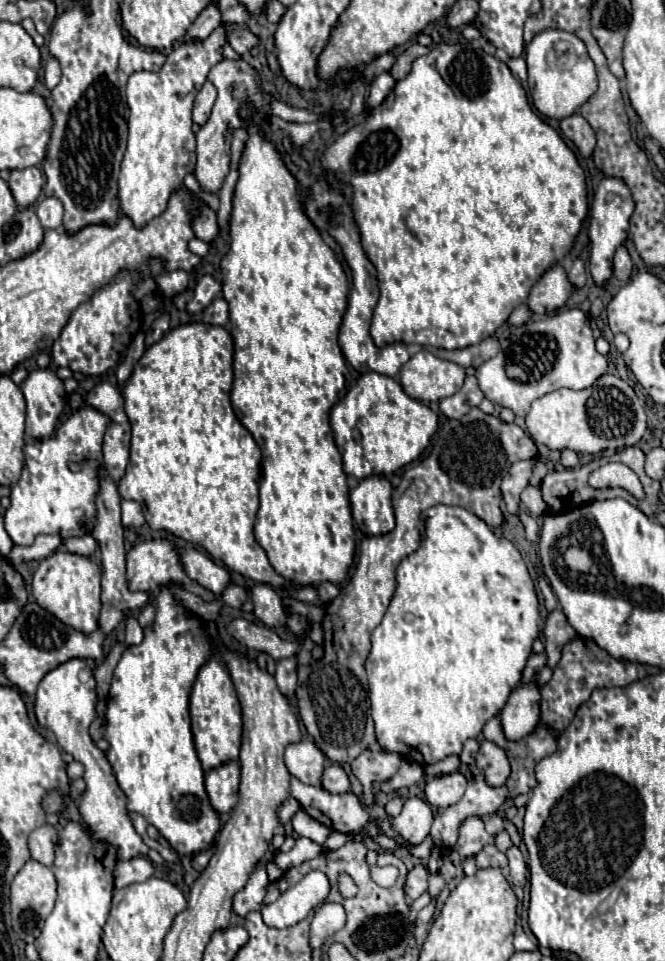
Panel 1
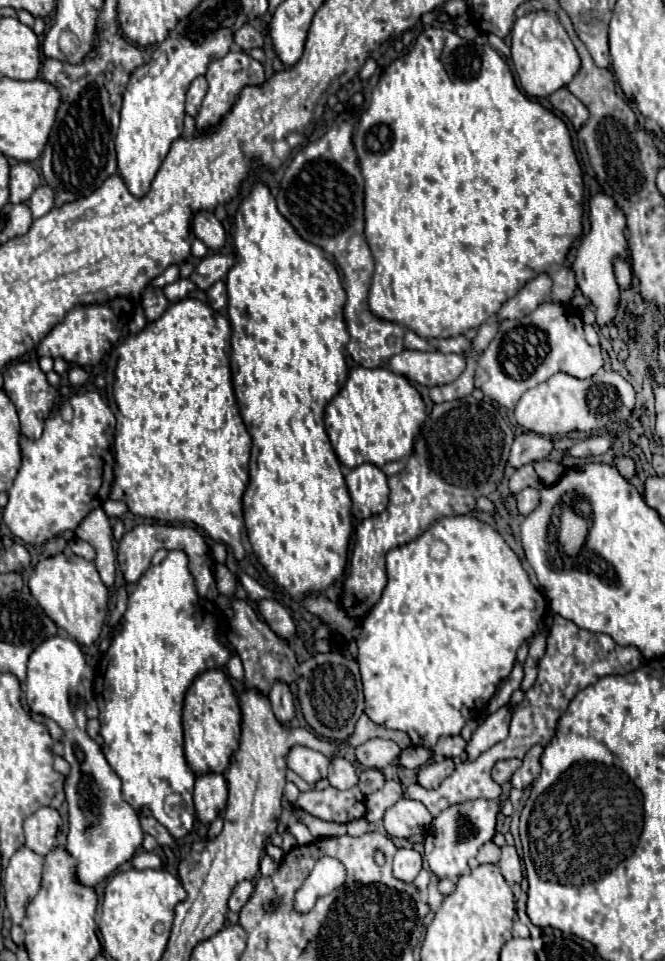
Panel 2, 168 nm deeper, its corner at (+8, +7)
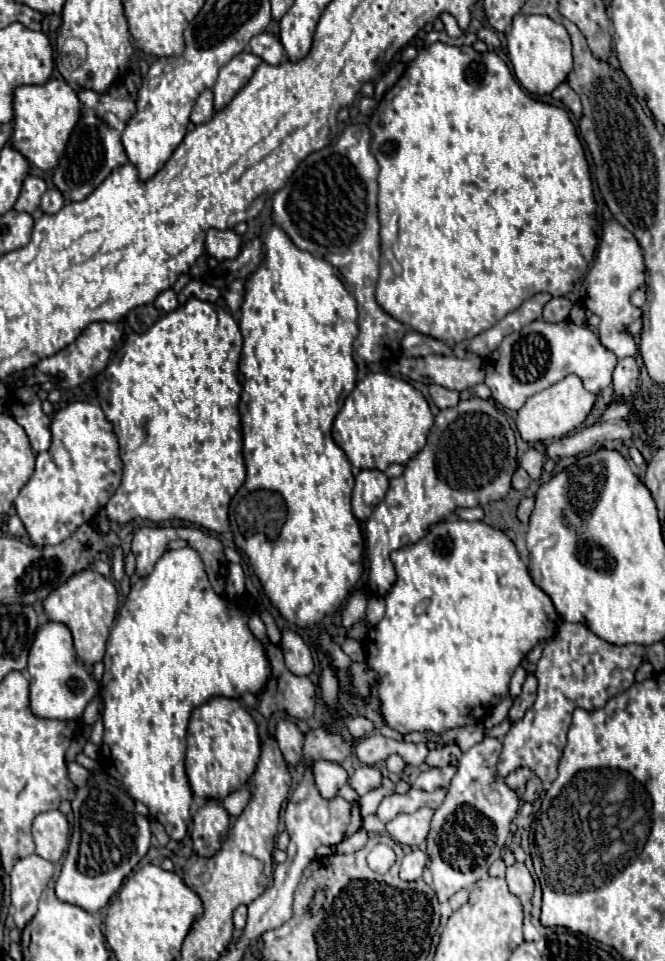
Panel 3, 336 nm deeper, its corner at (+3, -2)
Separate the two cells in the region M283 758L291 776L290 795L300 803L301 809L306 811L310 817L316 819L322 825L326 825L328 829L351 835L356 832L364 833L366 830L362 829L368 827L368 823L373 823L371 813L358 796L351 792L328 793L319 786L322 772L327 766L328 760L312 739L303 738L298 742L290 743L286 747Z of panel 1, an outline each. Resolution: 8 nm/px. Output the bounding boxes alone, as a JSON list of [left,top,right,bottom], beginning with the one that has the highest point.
[[283,739,328,786],[290,777,373,835]]

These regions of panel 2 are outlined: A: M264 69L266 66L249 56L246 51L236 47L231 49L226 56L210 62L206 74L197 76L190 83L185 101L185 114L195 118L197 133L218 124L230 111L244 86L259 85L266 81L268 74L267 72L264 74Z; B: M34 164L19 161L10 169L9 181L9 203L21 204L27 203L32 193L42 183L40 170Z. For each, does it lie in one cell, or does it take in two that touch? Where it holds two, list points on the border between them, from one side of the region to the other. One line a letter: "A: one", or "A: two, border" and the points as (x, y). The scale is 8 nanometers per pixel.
A: two, border (205, 75), (207, 90), (195, 117)
B: one

